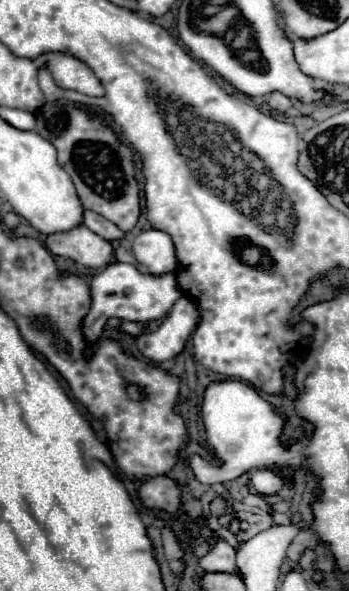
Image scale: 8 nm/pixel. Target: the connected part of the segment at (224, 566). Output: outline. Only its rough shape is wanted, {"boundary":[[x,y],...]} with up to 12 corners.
{"boundary":[[213,536],[199,558],[207,572],[235,572],[235,548]]}

